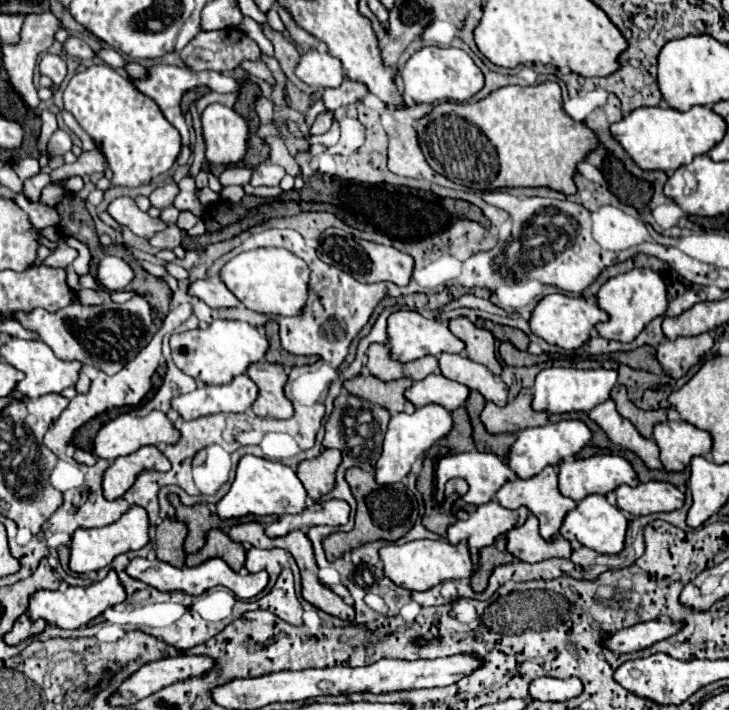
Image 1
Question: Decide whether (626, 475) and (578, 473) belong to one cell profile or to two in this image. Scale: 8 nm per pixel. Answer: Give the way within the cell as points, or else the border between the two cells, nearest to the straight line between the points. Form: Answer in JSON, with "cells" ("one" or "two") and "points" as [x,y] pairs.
{"cells":"one","points":[[603,466]]}

